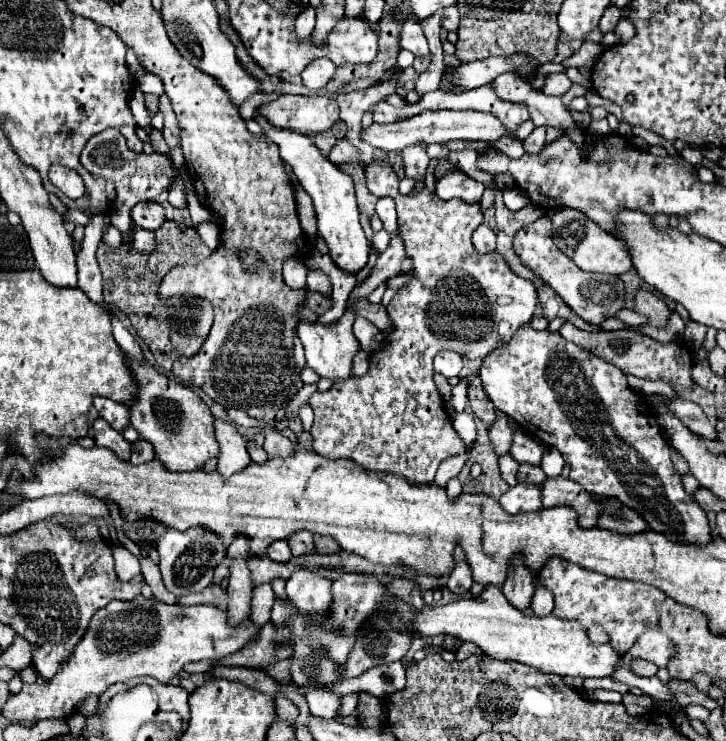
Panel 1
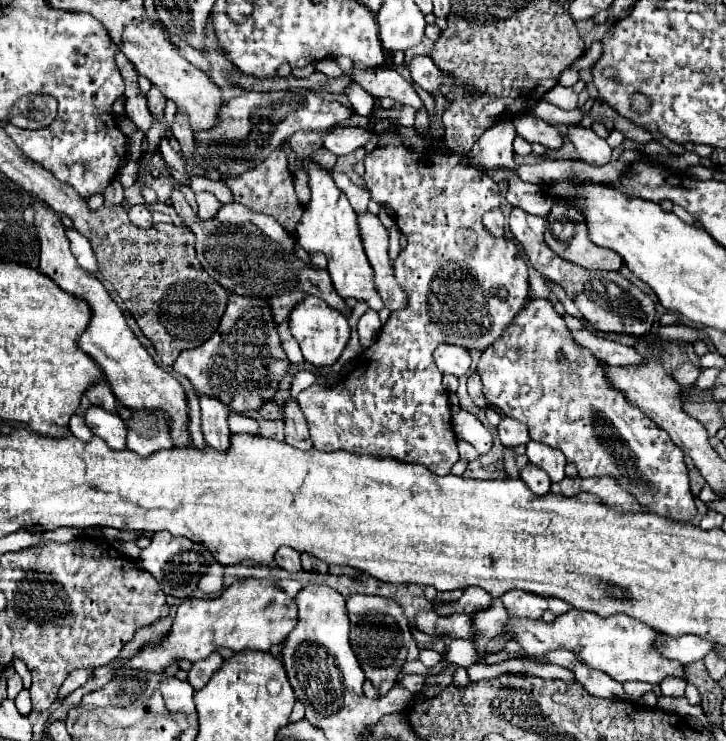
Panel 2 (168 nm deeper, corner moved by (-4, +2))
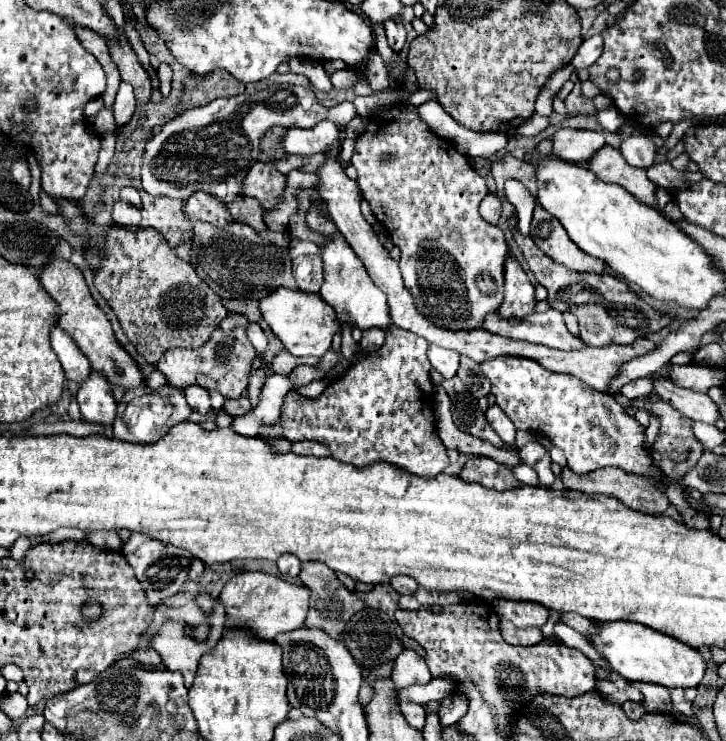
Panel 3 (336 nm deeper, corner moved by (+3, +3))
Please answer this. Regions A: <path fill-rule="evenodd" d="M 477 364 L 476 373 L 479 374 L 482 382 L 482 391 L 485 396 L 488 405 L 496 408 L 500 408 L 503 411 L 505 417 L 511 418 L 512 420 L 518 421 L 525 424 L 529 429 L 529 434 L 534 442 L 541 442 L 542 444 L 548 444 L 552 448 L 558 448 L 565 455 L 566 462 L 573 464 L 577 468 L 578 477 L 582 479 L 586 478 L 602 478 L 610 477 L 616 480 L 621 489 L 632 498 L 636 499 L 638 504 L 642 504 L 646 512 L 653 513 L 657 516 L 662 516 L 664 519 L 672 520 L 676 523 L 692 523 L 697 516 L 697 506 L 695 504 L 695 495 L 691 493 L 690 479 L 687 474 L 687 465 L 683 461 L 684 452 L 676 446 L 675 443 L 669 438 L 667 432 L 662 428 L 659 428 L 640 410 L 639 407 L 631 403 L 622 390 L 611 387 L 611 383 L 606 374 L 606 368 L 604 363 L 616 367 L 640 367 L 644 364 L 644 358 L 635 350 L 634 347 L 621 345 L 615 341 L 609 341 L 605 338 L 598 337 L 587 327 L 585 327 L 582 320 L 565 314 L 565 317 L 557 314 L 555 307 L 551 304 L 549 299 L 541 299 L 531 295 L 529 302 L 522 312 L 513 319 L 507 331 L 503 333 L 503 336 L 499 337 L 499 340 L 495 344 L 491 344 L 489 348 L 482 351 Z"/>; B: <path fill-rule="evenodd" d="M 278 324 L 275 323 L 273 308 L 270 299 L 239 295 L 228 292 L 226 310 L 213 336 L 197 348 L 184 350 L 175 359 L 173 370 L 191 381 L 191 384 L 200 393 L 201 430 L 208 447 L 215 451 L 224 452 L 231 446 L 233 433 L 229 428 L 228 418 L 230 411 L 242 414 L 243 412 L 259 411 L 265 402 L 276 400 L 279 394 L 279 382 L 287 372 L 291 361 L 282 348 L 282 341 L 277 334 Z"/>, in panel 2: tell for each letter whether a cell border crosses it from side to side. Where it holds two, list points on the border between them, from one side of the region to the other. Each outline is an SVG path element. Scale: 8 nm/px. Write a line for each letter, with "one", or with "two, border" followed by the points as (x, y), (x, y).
A: two, border (564, 317), (564, 324), (570, 331), (571, 336), (603, 363)
B: two, border (200, 395), (203, 394), (216, 398), (222, 401), (230, 410)

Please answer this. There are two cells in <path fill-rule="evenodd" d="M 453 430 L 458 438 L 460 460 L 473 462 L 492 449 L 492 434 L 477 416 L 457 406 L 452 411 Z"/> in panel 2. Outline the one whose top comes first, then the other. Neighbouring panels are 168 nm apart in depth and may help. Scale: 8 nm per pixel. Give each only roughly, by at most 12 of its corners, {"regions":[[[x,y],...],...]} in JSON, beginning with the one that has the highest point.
{"regions":[[[457,406],[457,438],[480,454],[492,449],[492,434],[471,412]],[[458,439],[460,460],[473,462],[480,456],[472,444]]]}

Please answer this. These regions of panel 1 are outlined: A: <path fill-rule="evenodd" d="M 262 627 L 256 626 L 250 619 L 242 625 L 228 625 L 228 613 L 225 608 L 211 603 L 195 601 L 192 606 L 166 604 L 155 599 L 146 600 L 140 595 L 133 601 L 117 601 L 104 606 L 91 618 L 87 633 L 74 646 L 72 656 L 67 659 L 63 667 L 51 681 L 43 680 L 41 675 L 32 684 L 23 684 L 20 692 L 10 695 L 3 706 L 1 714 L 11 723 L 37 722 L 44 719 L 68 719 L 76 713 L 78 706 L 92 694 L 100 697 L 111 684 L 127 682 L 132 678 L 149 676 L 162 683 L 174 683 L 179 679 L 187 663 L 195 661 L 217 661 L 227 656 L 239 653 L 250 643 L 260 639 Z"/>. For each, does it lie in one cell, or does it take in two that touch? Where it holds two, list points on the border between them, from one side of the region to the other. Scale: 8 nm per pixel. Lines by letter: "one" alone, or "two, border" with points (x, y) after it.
A: one

